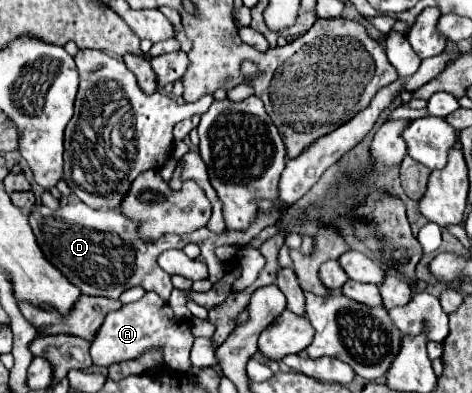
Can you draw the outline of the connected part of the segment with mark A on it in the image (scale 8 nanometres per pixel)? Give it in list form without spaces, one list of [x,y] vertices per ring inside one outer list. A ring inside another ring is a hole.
[[[145,293],[143,299],[135,303],[127,303],[117,311],[109,311],[103,325],[101,333],[93,337],[91,341],[91,357],[95,365],[113,365],[121,361],[131,361],[141,357],[145,351],[161,351],[163,353],[163,365],[171,367],[173,371],[185,373],[191,363],[189,363],[189,351],[193,347],[193,333],[189,329],[189,323],[185,319],[177,319],[167,301],[159,299],[159,295]]]

